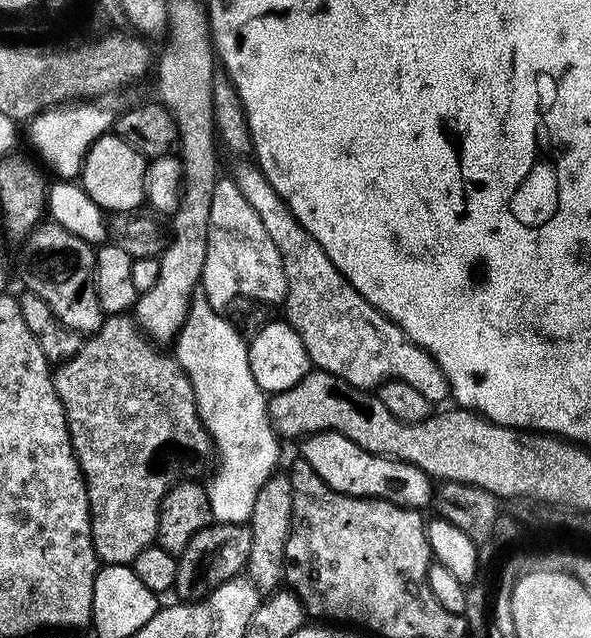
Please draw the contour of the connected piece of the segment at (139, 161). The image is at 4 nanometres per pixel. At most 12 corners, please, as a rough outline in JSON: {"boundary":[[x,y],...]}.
{"boundary":[[107,132],[86,149],[80,185],[104,212],[146,202],[146,167]]}

